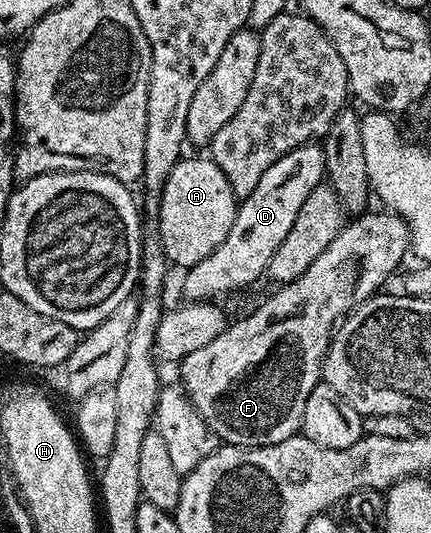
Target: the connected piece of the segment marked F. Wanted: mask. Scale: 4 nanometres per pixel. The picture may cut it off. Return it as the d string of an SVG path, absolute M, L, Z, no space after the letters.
M389 210L372 211L357 215L341 228L334 242L330 242L330 246L326 246L326 250L314 258L306 274L291 284L277 287L277 292L265 304L258 305L241 320L233 319L212 342L179 361L179 379L184 391L210 430L214 430L216 437L224 444L236 444L239 448L261 448L282 442L301 431L306 398L310 398L314 386L321 383L324 355L328 353L333 332L357 304L369 300L383 289L380 287L387 282L388 275L410 252L407 222Z

